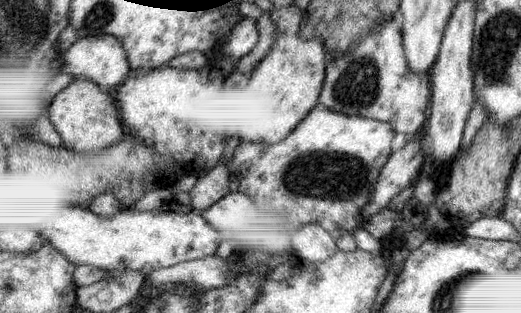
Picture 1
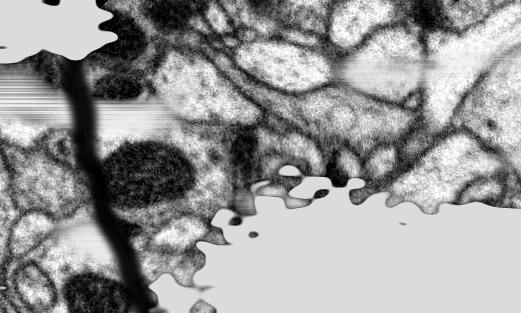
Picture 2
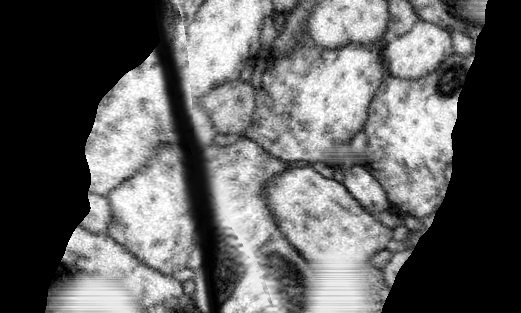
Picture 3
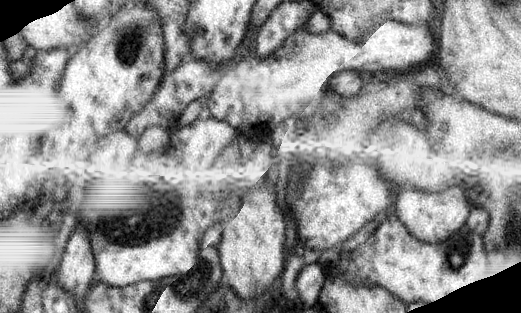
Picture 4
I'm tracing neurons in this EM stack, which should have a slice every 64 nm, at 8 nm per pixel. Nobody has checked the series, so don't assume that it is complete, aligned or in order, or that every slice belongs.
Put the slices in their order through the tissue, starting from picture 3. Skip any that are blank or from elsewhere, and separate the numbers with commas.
3, 1, 4, 2

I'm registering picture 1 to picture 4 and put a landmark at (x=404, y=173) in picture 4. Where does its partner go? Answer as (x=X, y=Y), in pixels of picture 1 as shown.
(x=106, y=100)

